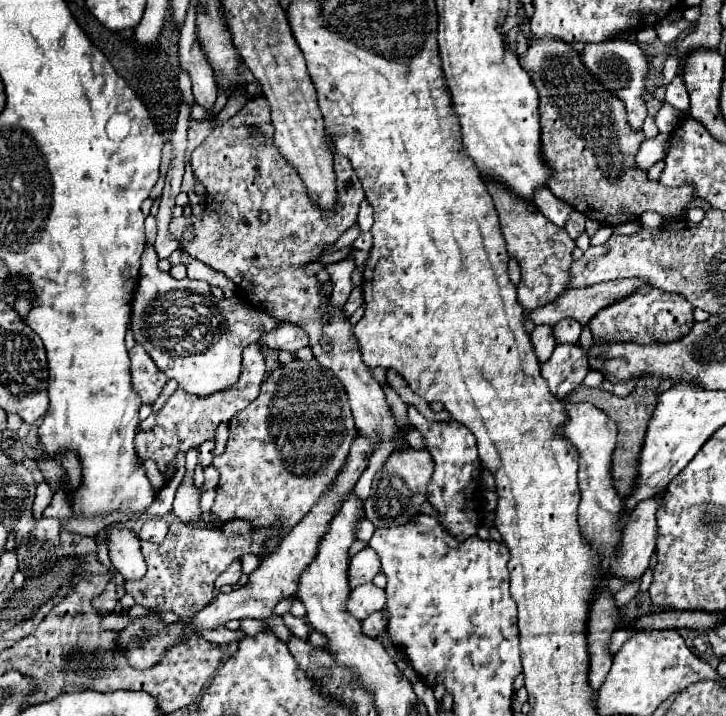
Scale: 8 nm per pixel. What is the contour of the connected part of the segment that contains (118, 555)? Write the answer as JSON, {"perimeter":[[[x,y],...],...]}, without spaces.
{"perimeter":[[[123,526],[109,528],[107,536],[109,536],[109,556],[115,570],[125,580],[141,580],[145,574],[145,560],[139,548],[139,538]]]}

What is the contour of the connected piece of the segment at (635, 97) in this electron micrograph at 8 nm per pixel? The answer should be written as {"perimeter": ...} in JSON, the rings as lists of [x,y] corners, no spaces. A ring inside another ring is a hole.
{"perimeter":[[[609,40],[609,42],[599,42],[599,44],[595,42],[585,44],[585,48],[581,50],[581,62],[599,84],[603,84],[609,92],[613,92],[619,100],[623,100],[631,128],[639,130],[643,126],[643,120],[647,118],[647,106],[643,100],[643,94],[645,94],[645,82],[647,82],[653,56],[641,50],[637,42]]]}

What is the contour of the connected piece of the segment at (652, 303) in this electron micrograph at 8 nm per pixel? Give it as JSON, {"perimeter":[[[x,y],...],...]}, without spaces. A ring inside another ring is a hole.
{"perimeter":[[[641,286],[629,296],[605,306],[589,320],[589,330],[597,344],[607,342],[635,342],[635,344],[653,344],[653,342],[675,342],[687,336],[693,326],[693,304],[679,294],[663,292],[657,288]]]}

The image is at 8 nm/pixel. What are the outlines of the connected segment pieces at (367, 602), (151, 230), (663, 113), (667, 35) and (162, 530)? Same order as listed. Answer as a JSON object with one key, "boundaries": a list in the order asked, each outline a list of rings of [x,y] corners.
{"boundaries":[[[[363,584],[363,586],[357,586],[351,590],[347,610],[357,620],[365,620],[369,614],[383,610],[385,600],[387,600],[387,594],[383,588],[377,588],[375,584]]],[[[149,214],[145,218],[144,226],[145,226],[146,241],[148,244],[153,245],[157,235],[157,221],[155,216]]],[[[663,104],[661,110],[655,114],[655,122],[659,126],[661,132],[673,132],[673,128],[677,128],[677,124],[685,118],[683,112],[679,112],[677,108],[673,108],[671,104]]],[[[665,18],[658,22],[654,28],[656,29],[658,38],[661,41],[671,43],[679,36],[681,32],[689,28],[695,28],[696,25],[697,21],[691,23],[685,19],[681,19],[676,22],[671,22],[668,18]]],[[[153,518],[149,522],[145,522],[143,526],[143,540],[151,540],[151,542],[161,542],[167,536],[167,524],[159,518]]]]}

